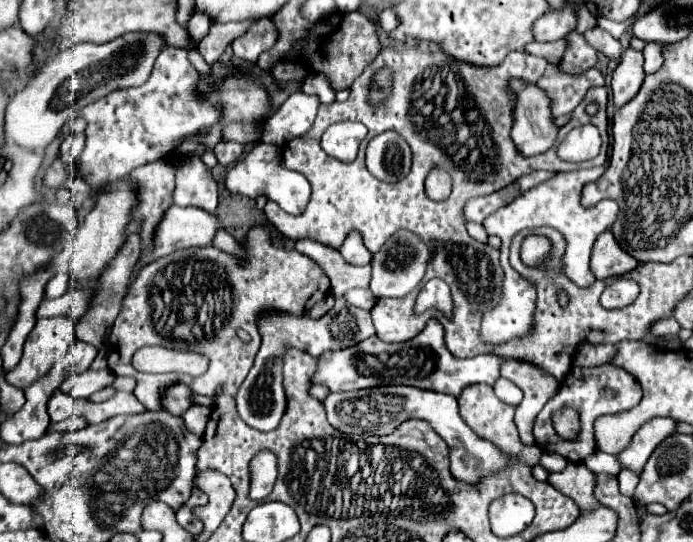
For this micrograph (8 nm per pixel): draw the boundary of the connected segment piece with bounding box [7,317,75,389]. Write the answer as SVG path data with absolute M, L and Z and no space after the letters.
M51 317L51 319L37 319L33 331L29 333L25 345L23 345L23 357L21 361L15 365L15 369L11 369L7 373L7 381L19 389L27 389L33 381L37 381L39 377L43 377L55 363L57 357L61 357L63 353L67 353L69 345L75 341L75 323L71 317Z

